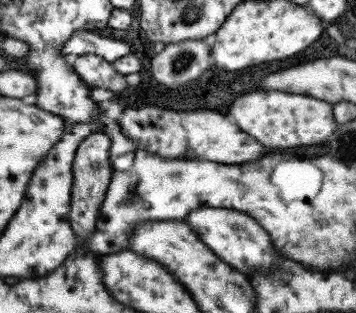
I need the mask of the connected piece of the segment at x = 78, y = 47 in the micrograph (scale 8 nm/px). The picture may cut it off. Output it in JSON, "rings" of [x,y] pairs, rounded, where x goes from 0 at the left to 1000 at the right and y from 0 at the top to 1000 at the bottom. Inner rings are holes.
{"rings":[[[222,99],[188,134],[177,169],[194,176],[278,176],[303,198],[323,198],[340,182],[368,173],[371,144],[351,128],[329,128],[292,102],[275,99]]]}

